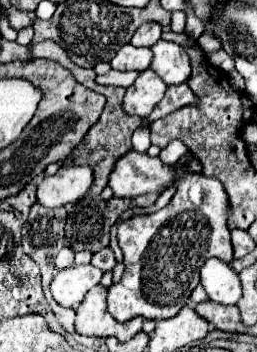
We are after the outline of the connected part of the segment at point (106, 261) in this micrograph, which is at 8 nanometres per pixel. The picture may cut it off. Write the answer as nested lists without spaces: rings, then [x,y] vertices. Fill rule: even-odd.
[[[109,247],[101,249],[99,253],[95,253],[95,255],[93,255],[91,265],[93,265],[93,267],[99,267],[103,273],[111,271],[111,269],[115,267],[115,257],[113,257],[113,251],[111,251]]]

